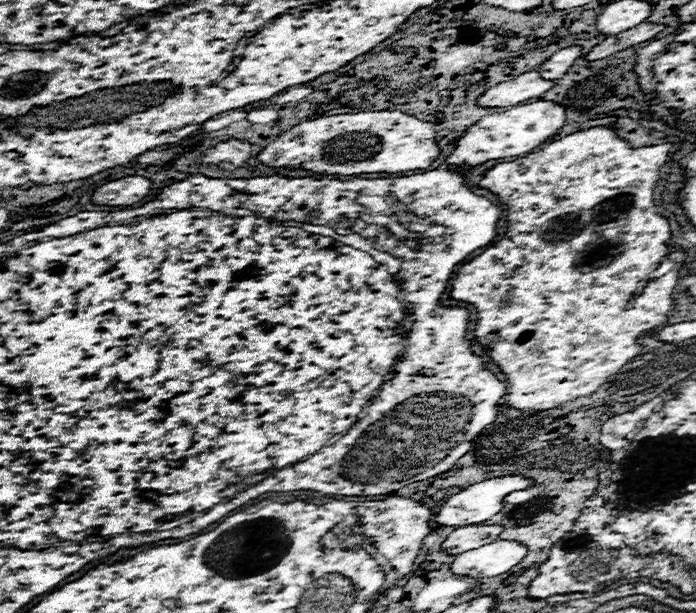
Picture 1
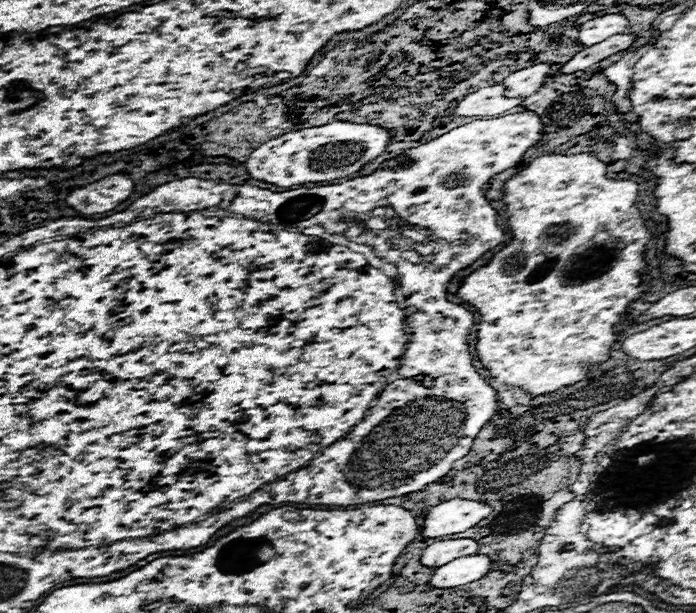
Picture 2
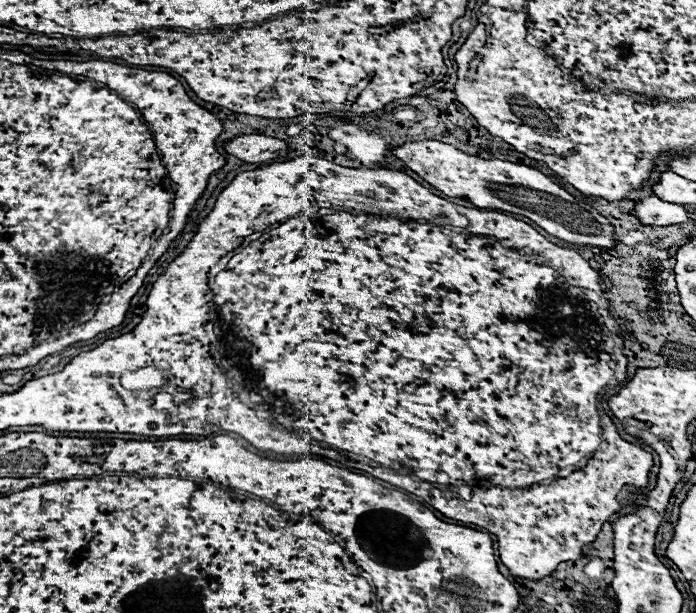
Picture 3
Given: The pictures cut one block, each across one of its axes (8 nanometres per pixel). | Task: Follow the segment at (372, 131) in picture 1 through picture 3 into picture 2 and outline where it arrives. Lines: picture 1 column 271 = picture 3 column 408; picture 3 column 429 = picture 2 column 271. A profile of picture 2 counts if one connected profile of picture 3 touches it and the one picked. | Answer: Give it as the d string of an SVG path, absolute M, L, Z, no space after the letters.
M330 122L324 126L312 126L278 136L250 154L246 170L252 178L290 188L304 182L324 182L334 178L346 178L360 172L366 164L376 160L390 144L392 134L382 126L354 124L354 122Z

